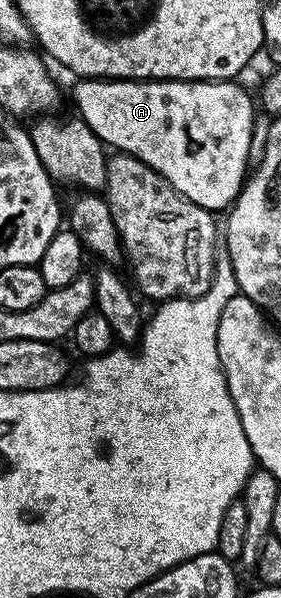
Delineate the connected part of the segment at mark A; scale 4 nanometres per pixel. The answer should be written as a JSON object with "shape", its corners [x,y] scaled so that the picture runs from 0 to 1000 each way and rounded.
{"shape":[[[302,130],[274,135],[270,177],[281,196],[338,221],[374,241],[374,246],[434,258],[470,258],[505,268],[534,281],[548,281],[648,328],[662,328],[690,341],[758,355],[808,353],[854,326],[854,314],[875,303],[890,284],[883,258],[900,256],[897,227],[897,164],[843,139],[826,134],[416,134],[406,130]]]}

